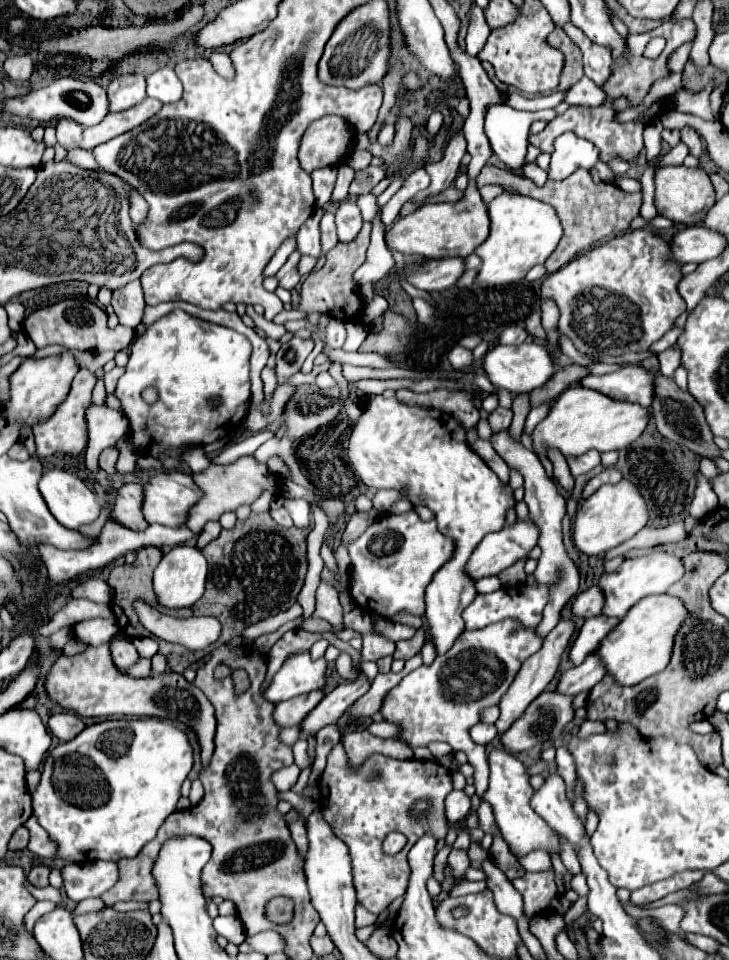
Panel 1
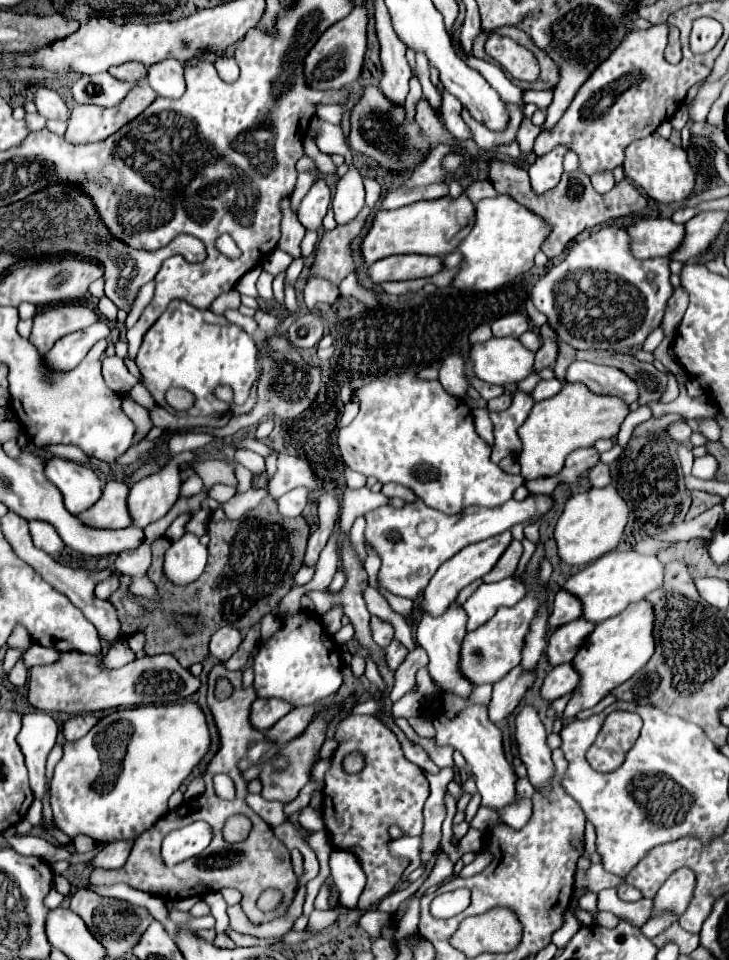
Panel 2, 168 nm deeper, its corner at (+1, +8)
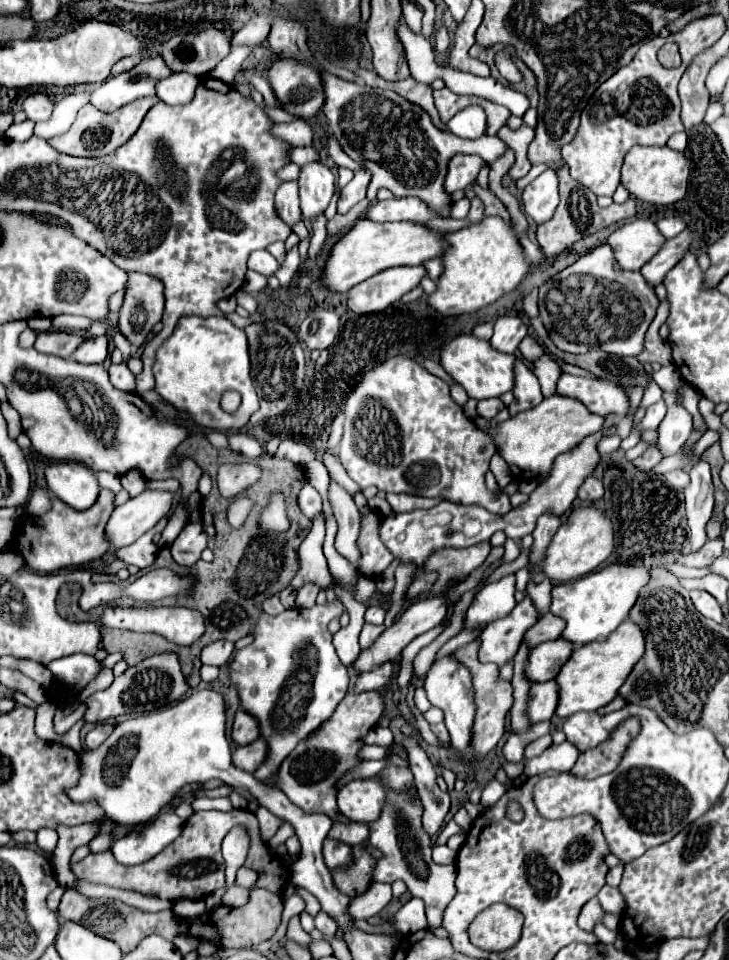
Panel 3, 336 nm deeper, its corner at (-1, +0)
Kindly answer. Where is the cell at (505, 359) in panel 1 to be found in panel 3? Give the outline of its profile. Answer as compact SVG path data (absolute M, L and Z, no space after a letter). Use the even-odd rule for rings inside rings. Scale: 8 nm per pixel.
M459 335L441 351L443 369L455 379L455 383L463 385L469 397L489 399L499 397L513 389L515 385L515 355L501 353L491 347L489 341L481 341L473 335Z

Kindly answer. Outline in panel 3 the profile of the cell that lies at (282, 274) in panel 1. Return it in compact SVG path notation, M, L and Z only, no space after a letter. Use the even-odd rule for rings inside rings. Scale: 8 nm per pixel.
M297 181L283 183L277 189L277 195L275 195L275 211L283 219L283 223L287 223L289 227L293 227L293 225L297 225L301 221Z

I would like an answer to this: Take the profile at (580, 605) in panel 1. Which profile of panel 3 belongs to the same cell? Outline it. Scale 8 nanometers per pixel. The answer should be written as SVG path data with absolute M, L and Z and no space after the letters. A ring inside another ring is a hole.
M547 613L543 619L539 619L539 621L525 633L525 639L531 639L531 647L535 647L535 645L539 645L539 643L551 641L551 639L559 639L561 633L563 633L563 627L565 627L565 621L563 621L563 619L559 619L557 615Z

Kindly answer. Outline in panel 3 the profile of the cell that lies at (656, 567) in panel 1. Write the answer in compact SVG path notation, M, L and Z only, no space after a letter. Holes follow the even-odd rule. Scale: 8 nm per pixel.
M613 563L573 583L561 583L553 587L551 613L567 621L561 637L575 643L575 647L607 639L619 627L619 623L629 617L629 611L637 603L637 597L641 589L649 583L649 579L651 579L651 567Z

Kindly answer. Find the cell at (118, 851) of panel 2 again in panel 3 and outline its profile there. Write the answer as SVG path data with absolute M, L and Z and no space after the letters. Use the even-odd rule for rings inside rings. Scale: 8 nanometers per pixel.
M161 813L153 819L151 827L143 829L141 833L129 833L123 839L115 841L111 853L117 863L121 865L139 865L161 849L165 849L171 841L179 837L183 829L183 819L175 813Z

